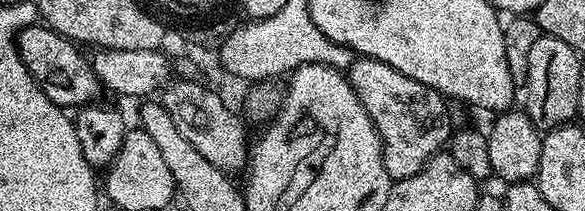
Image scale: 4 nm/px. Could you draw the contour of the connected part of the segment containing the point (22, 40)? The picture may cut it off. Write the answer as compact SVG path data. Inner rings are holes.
M36 23L25 27L17 38L17 48L21 55L21 63L33 75L33 79L49 95L49 99L55 105L64 107L82 107L92 104L95 97L101 92L99 76L93 71L90 60L82 57L80 46L63 37L55 29L47 28L46 24Z

